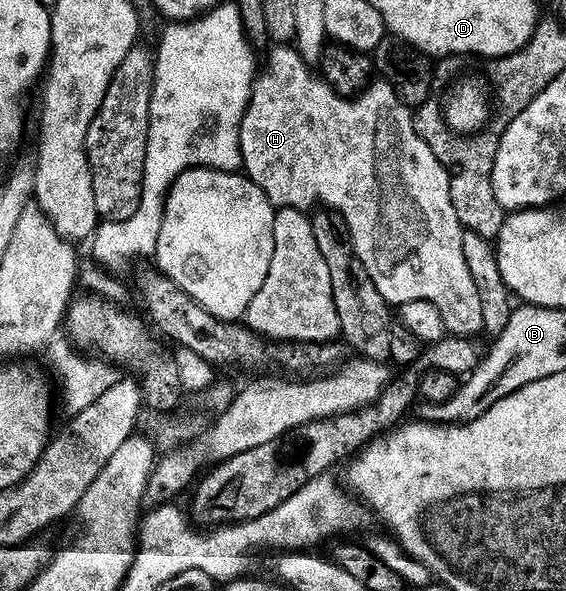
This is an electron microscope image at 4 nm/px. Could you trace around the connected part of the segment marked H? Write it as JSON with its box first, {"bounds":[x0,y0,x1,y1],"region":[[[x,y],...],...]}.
{"bounds":[239,45,483,337],"region":[[[275,45],[272,46],[272,51],[267,55],[267,71],[260,70],[256,74],[251,85],[251,96],[247,102],[247,108],[245,113],[241,117],[241,125],[239,126],[239,152],[241,153],[241,167],[245,172],[248,179],[252,179],[253,182],[265,193],[265,197],[271,203],[271,206],[276,209],[282,209],[282,207],[291,206],[291,209],[299,209],[295,207],[311,207],[314,203],[324,203],[324,208],[330,209],[332,212],[340,215],[344,219],[344,223],[348,229],[348,237],[352,241],[352,249],[355,251],[355,256],[361,261],[361,265],[365,265],[365,269],[369,273],[369,277],[373,281],[373,285],[377,285],[377,293],[381,293],[385,296],[390,296],[391,292],[391,267],[395,267],[395,283],[399,286],[400,296],[410,297],[413,299],[424,299],[425,301],[432,302],[440,311],[440,315],[443,318],[443,323],[446,330],[453,335],[462,335],[466,337],[475,337],[483,331],[483,322],[481,321],[481,297],[477,293],[477,285],[473,285],[473,277],[469,274],[468,267],[465,266],[465,252],[461,250],[461,241],[463,240],[464,228],[457,221],[457,212],[453,210],[453,201],[449,197],[449,181],[451,176],[447,168],[441,165],[441,161],[437,161],[437,157],[433,153],[433,149],[429,149],[429,145],[423,140],[422,135],[419,134],[419,128],[416,120],[413,118],[412,108],[406,107],[402,101],[397,97],[397,93],[389,86],[386,81],[372,81],[367,84],[364,91],[360,91],[357,97],[348,97],[345,95],[338,95],[337,92],[320,77],[309,64],[299,56],[298,50],[291,45]]]}

